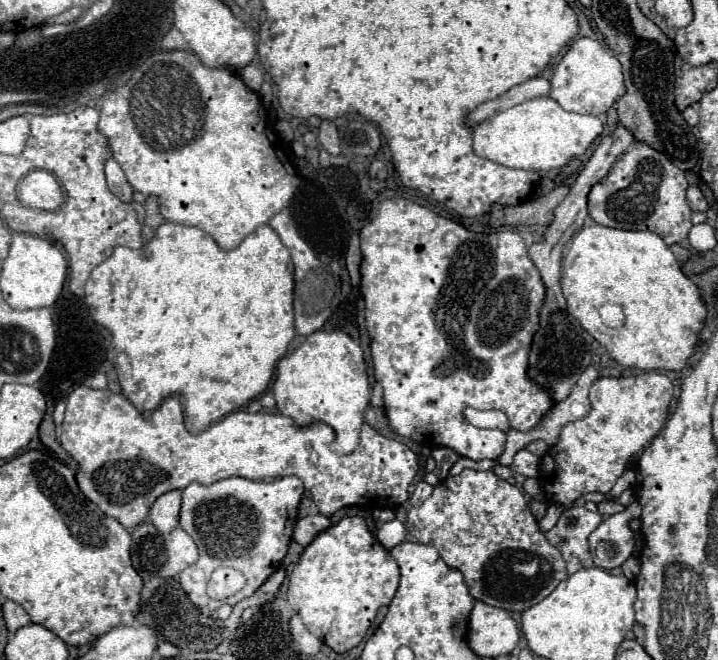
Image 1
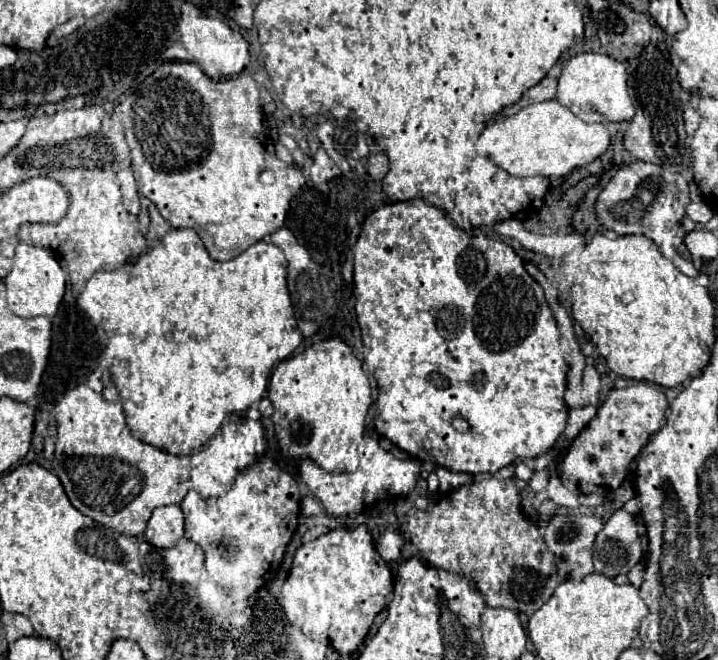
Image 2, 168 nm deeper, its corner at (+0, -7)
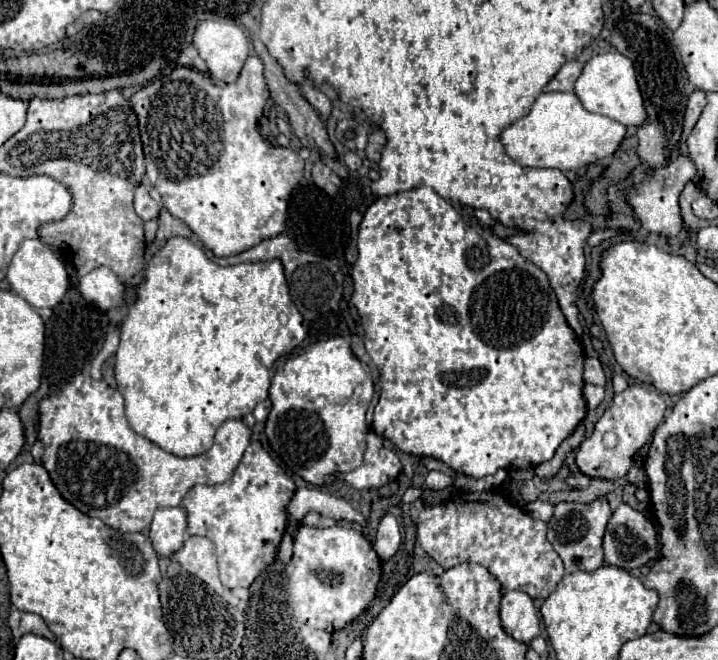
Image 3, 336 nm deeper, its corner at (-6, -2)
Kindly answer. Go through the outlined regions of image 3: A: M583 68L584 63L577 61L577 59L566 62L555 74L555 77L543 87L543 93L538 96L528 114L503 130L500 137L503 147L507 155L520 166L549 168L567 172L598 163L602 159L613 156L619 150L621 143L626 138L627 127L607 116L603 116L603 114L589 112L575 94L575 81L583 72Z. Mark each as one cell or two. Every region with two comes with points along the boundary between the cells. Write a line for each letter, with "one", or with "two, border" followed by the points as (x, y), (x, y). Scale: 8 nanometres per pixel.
A: two, border (573, 91), (554, 90), (543, 93)

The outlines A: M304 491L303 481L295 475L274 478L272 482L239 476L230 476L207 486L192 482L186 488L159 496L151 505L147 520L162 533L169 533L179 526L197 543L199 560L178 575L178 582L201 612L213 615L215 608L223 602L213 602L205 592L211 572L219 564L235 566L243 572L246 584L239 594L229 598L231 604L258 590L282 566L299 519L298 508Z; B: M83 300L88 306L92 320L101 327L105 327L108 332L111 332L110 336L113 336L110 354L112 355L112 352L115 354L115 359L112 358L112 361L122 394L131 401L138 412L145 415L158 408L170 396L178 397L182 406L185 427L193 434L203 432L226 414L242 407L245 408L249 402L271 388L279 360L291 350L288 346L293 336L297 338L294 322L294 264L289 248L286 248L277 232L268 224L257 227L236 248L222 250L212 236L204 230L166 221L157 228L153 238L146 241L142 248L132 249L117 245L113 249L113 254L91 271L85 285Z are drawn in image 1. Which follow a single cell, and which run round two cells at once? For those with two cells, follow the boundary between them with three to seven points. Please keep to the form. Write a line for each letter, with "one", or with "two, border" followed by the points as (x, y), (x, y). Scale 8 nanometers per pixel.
A: two, border (182, 489), (180, 491), (181, 503), (177, 525)
B: one

